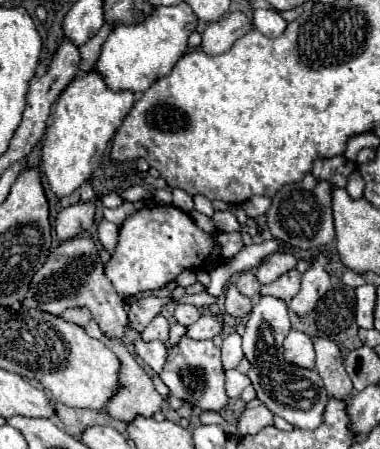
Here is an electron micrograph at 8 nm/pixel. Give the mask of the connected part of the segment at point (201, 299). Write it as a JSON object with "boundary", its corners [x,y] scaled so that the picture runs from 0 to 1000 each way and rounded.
{"boundary":[[[532,650],[532,655],[516,655],[516,659],[484,659],[468,673],[495,673],[495,677],[511,677],[511,682],[553,682],[568,668],[574,668],[568,659],[553,659],[547,650]]]}

